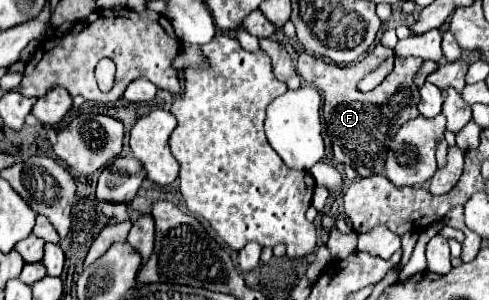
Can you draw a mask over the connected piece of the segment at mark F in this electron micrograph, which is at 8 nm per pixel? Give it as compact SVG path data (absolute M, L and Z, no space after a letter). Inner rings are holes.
M376 44L360 62L342 64L342 66L324 62L310 54L300 54L296 62L296 72L302 76L306 84L310 82L314 88L322 90L320 92L322 94L322 116L326 122L328 136L332 140L334 158L338 162L352 166L360 176L380 174L384 170L382 162L386 158L390 138L394 138L402 122L418 116L416 104L420 100L420 94L412 78L422 66L422 62L424 60L420 58L400 58L396 56L392 48L384 48L382 44ZM388 56L394 56L396 62L394 62L394 70L386 76L386 80L372 92L366 92L366 94L358 92L356 90L358 80L362 80Z

